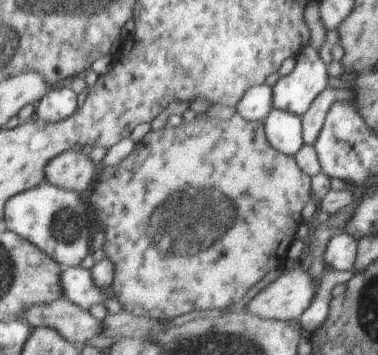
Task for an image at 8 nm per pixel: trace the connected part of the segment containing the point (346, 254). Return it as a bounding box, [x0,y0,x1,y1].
[324,232,358,271]

